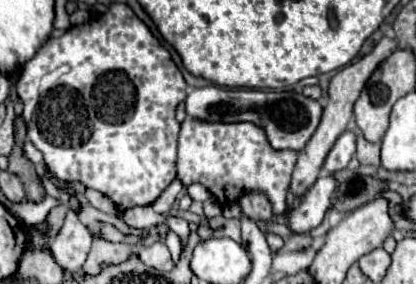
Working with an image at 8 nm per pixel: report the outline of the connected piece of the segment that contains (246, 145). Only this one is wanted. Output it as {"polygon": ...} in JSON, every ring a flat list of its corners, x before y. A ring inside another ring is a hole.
{"polygon":[[187,118,179,132,179,152,177,152,177,178,189,186,201,182,225,208,227,204,239,200,245,192,261,190,269,196,275,214,285,214,287,202,285,194,291,180,293,162,297,154,293,150,277,152,269,146,265,132,253,124,211,124]]}

